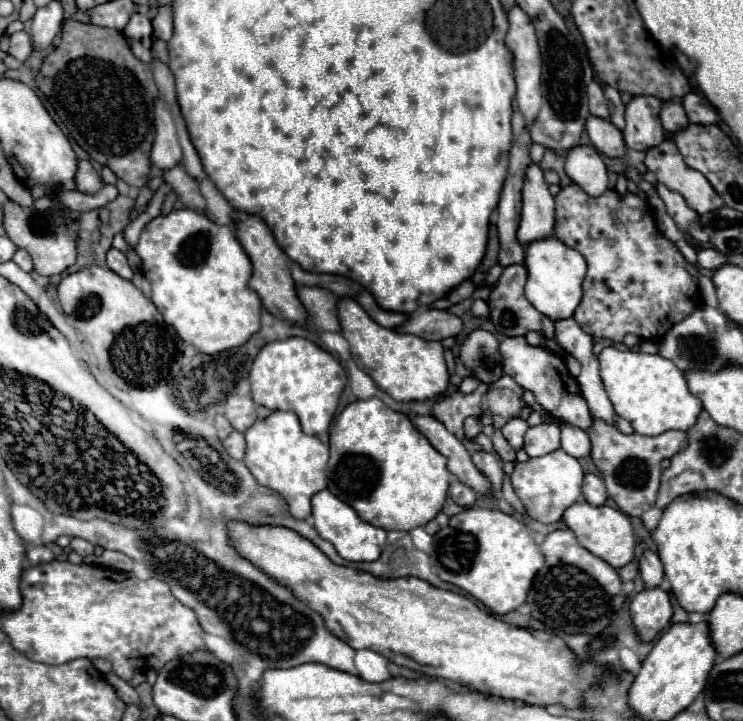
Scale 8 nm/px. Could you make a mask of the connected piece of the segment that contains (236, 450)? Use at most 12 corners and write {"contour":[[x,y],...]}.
{"contour":[[232,431],[224,447],[232,459],[244,459],[244,435]]}

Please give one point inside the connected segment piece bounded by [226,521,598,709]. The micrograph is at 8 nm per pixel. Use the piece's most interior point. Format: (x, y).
(441, 634)

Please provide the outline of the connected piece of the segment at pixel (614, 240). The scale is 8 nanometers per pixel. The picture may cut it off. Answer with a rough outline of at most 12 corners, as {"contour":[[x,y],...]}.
{"contour":[[570,183],[554,237],[588,263],[576,323],[660,341],[698,281],[646,199]]}

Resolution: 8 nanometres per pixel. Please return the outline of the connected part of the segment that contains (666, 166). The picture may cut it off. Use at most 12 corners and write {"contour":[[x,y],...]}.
{"contour":[[672,139],[646,153],[646,169],[700,215],[724,207]]}

